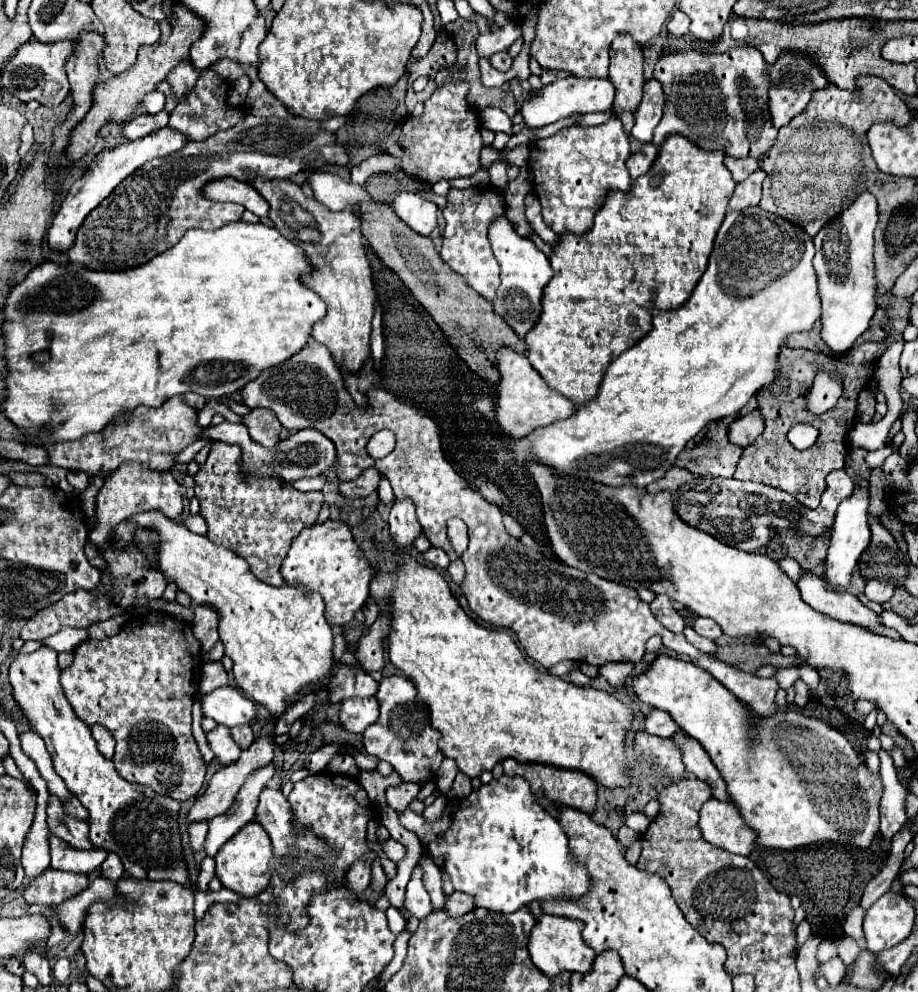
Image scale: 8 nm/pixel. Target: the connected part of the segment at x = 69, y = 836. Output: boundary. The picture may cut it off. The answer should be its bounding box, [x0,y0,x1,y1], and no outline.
[46,797,94,849]

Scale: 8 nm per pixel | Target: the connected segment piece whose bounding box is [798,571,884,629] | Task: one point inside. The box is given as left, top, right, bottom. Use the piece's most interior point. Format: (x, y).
(843, 606)

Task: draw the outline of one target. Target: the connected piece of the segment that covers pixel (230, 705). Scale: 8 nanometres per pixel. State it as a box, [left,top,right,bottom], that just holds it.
[202,687,256,727]

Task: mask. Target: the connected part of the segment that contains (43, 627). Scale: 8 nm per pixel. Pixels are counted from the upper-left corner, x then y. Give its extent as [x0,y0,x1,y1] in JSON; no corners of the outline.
[20,551,166,641]

